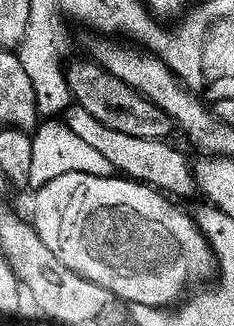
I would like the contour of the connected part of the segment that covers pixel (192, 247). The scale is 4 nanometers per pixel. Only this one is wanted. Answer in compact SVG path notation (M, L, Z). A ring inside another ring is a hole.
M63 172L62 174L58 174L58 178L54 178L50 182L46 182L42 187L35 189L33 196L36 197L32 200L30 223L36 228L38 237L46 244L47 249L60 262L68 266L70 270L77 272L83 279L89 279L90 282L97 283L98 286L106 287L107 290L112 291L113 294L120 297L121 300L127 302L129 305L141 304L142 306L150 306L151 308L175 305L185 295L184 287L191 280L204 280L211 272L213 275L214 255L212 246L208 243L207 237L201 232L200 227L196 225L195 219L189 213L187 216L182 209L175 208L171 204L173 201L163 191L149 184L140 183L136 179L129 179L123 174L95 176L88 172Z

